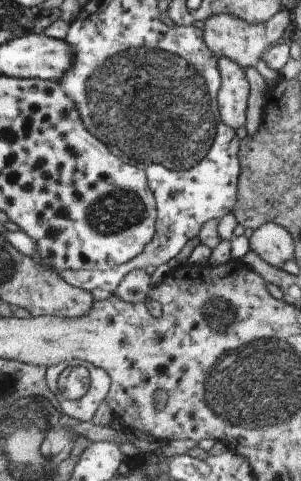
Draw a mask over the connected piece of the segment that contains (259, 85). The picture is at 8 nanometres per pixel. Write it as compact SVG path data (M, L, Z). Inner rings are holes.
M247 68L245 76L249 80L249 90L251 90L251 96L249 96L249 102L247 102L245 130L247 130L247 136L255 136L259 132L261 122L263 122L261 116L263 116L263 106L265 106L267 84L265 84L265 80L259 76L259 72L255 68Z

